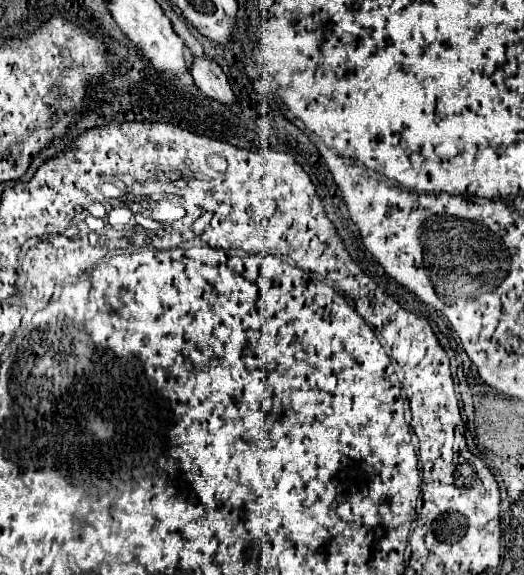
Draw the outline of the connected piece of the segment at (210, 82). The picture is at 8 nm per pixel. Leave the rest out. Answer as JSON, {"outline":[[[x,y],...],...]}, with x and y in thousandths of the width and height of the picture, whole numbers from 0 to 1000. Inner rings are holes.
{"outline":[[[372,101],[365,111],[365,132],[372,139],[372,150],[384,160],[391,160],[399,170],[429,181],[433,188],[452,184],[452,167],[445,163],[445,153],[433,143],[433,132],[406,104]]]}

